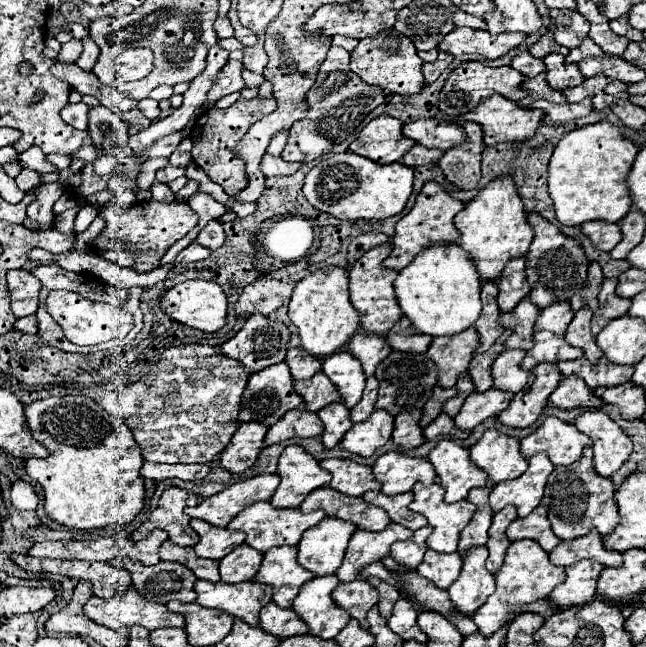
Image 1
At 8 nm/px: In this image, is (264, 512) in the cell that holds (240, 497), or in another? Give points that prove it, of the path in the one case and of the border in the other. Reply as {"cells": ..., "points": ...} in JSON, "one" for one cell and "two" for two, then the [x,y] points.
{"cells":"two","points":[[227,527],[227,524],[241,510],[245,510],[245,508],[255,504],[255,502],[270,501]]}

